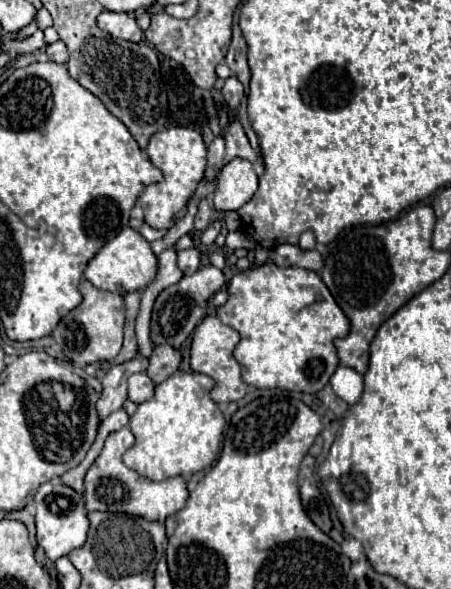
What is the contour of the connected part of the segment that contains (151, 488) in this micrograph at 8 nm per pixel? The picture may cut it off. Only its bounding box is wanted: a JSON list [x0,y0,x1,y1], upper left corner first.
[85,428,187,522]

